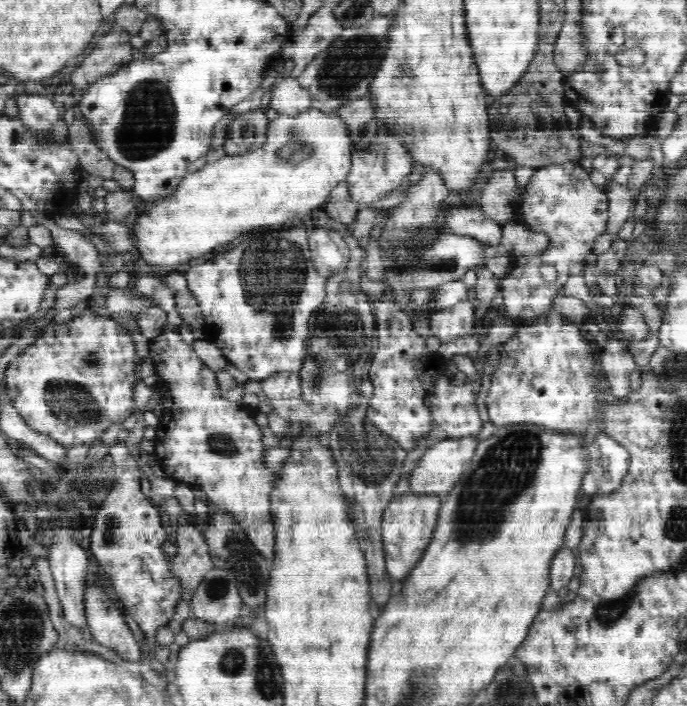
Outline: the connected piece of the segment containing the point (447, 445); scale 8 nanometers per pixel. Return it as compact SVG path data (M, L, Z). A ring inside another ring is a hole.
M471 435L442 439L427 448L416 463L415 469L409 474L408 493L438 494L440 497L449 493L461 479L465 468L470 466L478 443L476 435Z

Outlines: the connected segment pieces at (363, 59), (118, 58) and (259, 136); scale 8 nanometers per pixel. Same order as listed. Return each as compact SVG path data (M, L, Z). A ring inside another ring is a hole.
M393 13L383 16L376 14L375 18L366 23L365 26L344 29L341 36L336 38L328 49L320 52L314 61L304 68L304 72L298 76L297 80L300 86L310 94L314 108L328 114L368 94L370 84L374 80L376 71L382 66L382 58L384 58L384 52L388 48L388 34L390 34L388 30L392 26L392 15Z
M126 32L118 36L110 36L110 38L108 36L100 38L100 50L92 50L90 56L86 56L86 60L80 64L80 68L72 72L72 78L70 78L72 86L78 90L88 88L88 84L108 74L114 74L122 66L126 66L132 58L130 54L132 46L128 44L128 38L131 36L128 36ZM106 40L110 40L110 44ZM112 40L118 40L118 44L112 44Z
M257 109L237 115L227 126L227 137L223 144L226 155L238 155L256 150L266 140L270 120L266 109Z

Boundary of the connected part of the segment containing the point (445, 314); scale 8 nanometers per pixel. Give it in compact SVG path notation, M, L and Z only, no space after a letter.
M460 302L454 308L444 308L430 316L432 332L442 342L450 342L472 332L474 326L474 306L470 302Z

